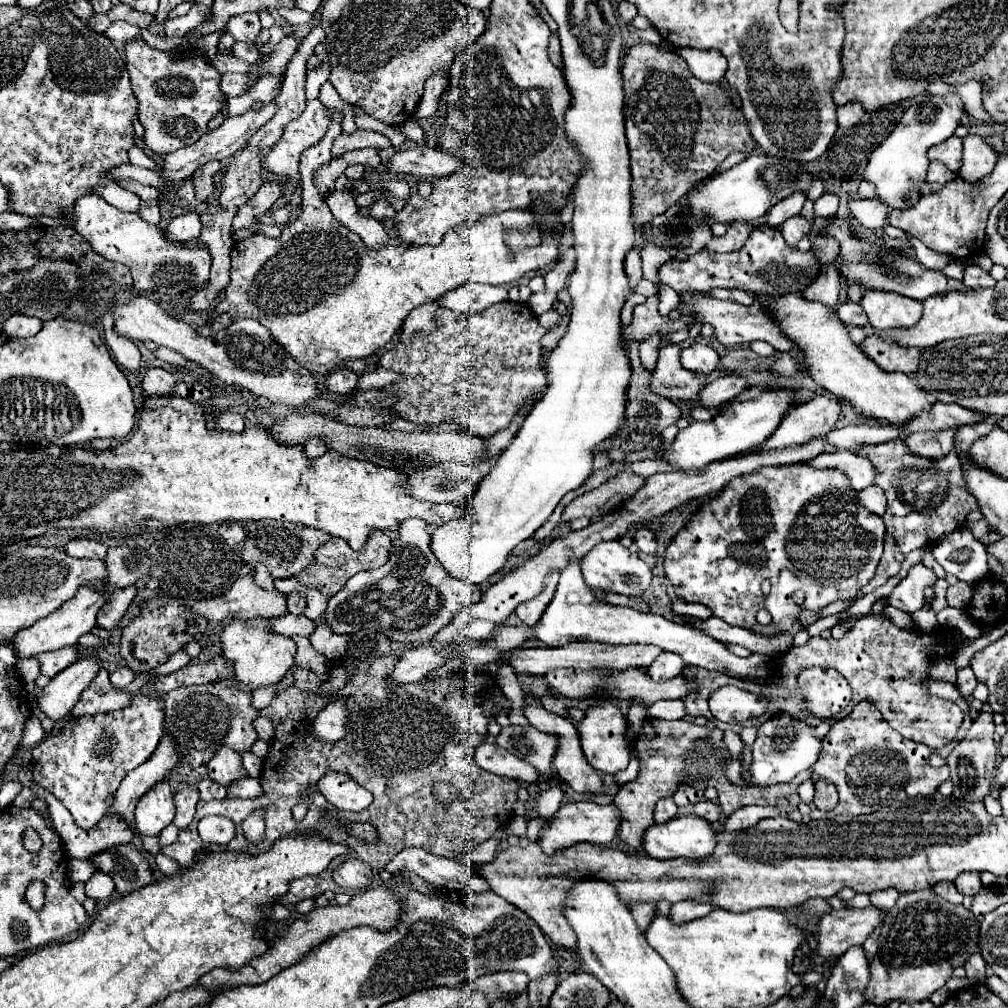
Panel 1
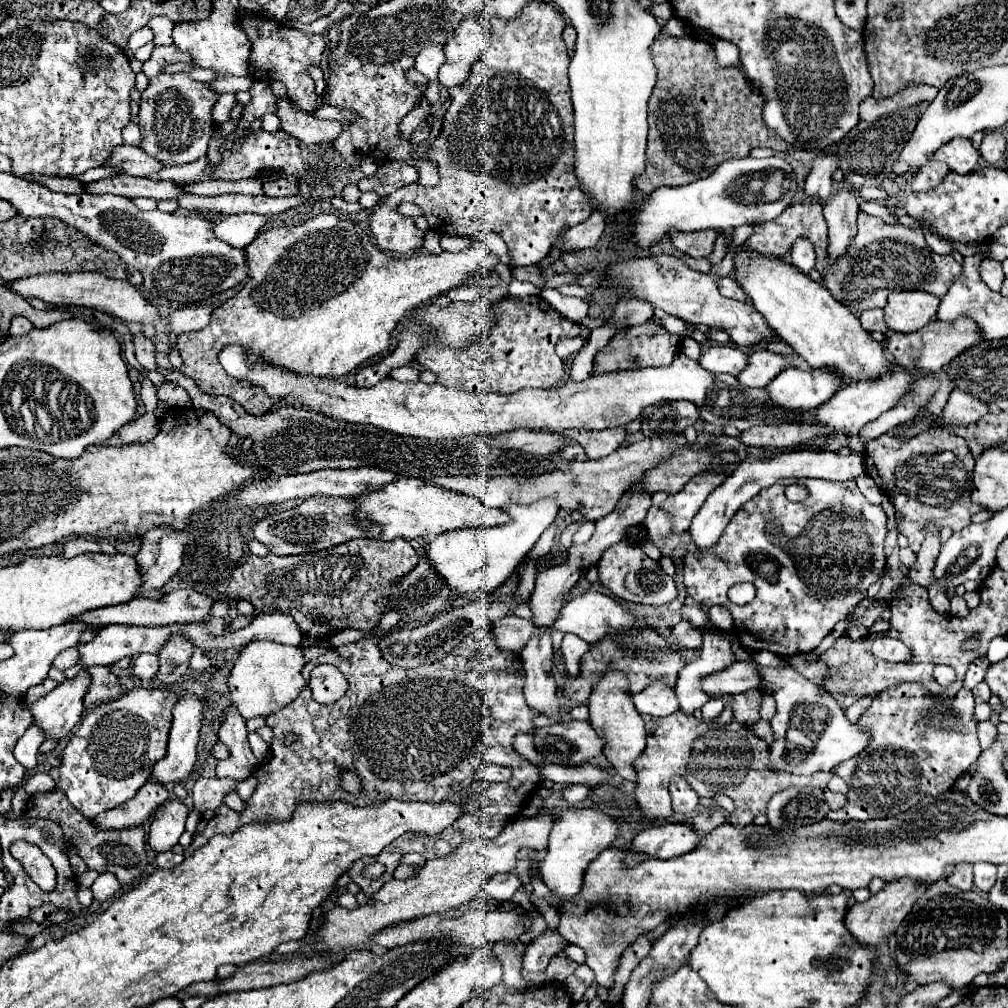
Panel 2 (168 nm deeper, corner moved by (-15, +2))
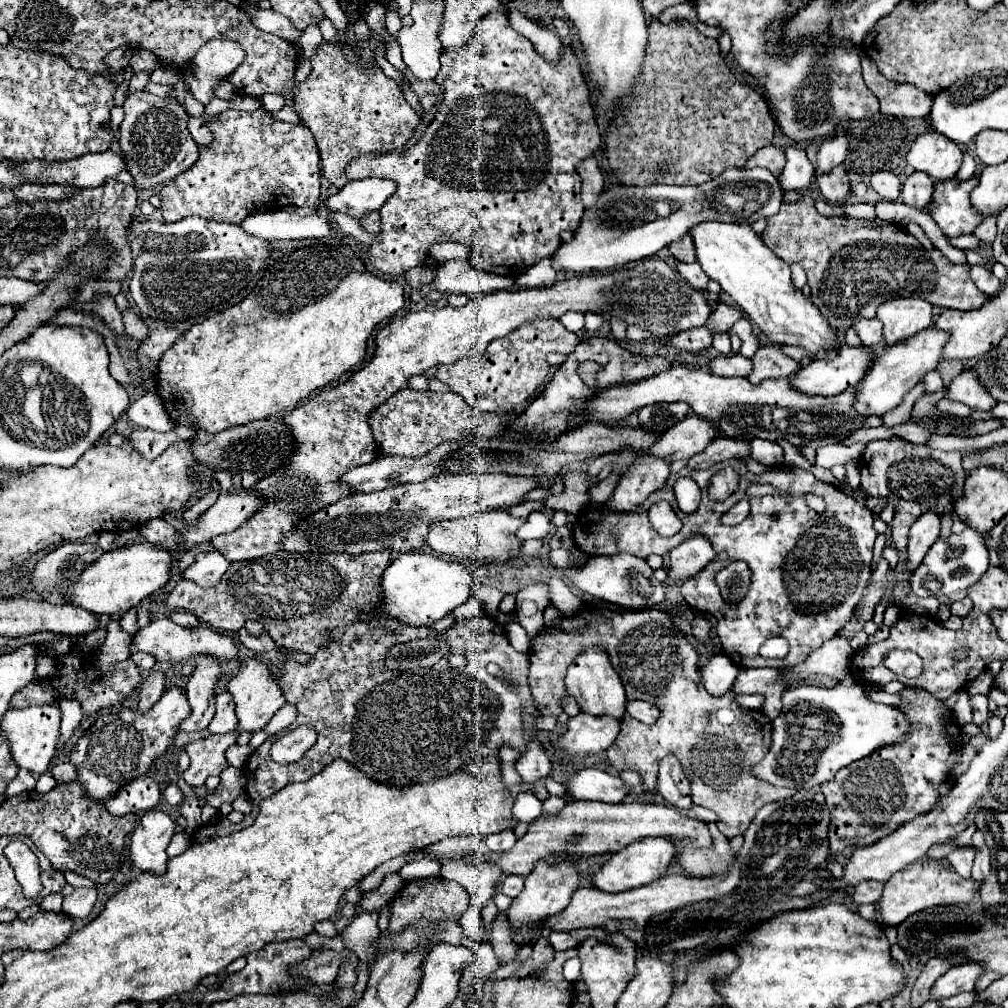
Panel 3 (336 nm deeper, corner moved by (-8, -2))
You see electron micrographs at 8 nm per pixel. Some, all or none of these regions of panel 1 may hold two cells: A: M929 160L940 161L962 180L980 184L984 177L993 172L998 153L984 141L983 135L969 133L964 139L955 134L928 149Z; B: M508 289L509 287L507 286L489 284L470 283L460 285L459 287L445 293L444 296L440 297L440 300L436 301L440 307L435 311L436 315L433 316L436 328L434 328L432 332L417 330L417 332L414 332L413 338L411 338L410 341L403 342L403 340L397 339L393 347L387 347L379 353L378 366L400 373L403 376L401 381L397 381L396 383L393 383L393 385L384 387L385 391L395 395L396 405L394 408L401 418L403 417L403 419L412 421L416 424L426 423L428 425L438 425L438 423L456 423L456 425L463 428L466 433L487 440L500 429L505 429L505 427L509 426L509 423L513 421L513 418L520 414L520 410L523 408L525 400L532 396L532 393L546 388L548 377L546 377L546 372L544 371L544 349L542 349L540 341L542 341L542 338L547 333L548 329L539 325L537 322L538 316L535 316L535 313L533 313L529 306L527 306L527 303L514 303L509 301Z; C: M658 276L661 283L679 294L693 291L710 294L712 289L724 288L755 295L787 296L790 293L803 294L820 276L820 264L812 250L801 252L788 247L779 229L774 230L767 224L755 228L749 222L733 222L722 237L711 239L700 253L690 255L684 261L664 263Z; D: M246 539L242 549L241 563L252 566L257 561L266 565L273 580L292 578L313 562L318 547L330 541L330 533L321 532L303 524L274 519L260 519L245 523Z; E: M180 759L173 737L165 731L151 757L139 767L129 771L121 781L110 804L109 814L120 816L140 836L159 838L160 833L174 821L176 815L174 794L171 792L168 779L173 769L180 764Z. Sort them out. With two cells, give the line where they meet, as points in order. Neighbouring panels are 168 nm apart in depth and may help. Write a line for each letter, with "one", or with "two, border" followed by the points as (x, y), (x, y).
A: two, border (963, 139), (961, 164), (957, 174)
B: two, border (507, 300), (490, 304), (483, 310), (469, 314), (451, 310), (446, 306), (440, 306)
C: two, border (754, 227), (738, 250), (731, 252), (709, 252), (704, 250)
D: one
E: two, border (167, 780), (159, 780), (136, 802), (133, 811), (135, 828)

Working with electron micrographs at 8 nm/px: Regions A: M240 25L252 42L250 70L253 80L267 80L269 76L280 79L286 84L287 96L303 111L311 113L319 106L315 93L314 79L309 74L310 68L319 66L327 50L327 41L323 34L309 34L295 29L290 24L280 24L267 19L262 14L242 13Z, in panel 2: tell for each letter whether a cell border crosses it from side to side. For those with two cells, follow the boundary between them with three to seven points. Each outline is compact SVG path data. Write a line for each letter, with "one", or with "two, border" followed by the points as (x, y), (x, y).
A: one

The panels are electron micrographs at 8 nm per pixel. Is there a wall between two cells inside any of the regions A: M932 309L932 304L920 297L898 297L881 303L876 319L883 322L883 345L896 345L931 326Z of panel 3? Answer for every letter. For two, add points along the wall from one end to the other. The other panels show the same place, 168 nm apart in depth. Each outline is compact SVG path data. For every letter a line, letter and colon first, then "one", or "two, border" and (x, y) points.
A: one

